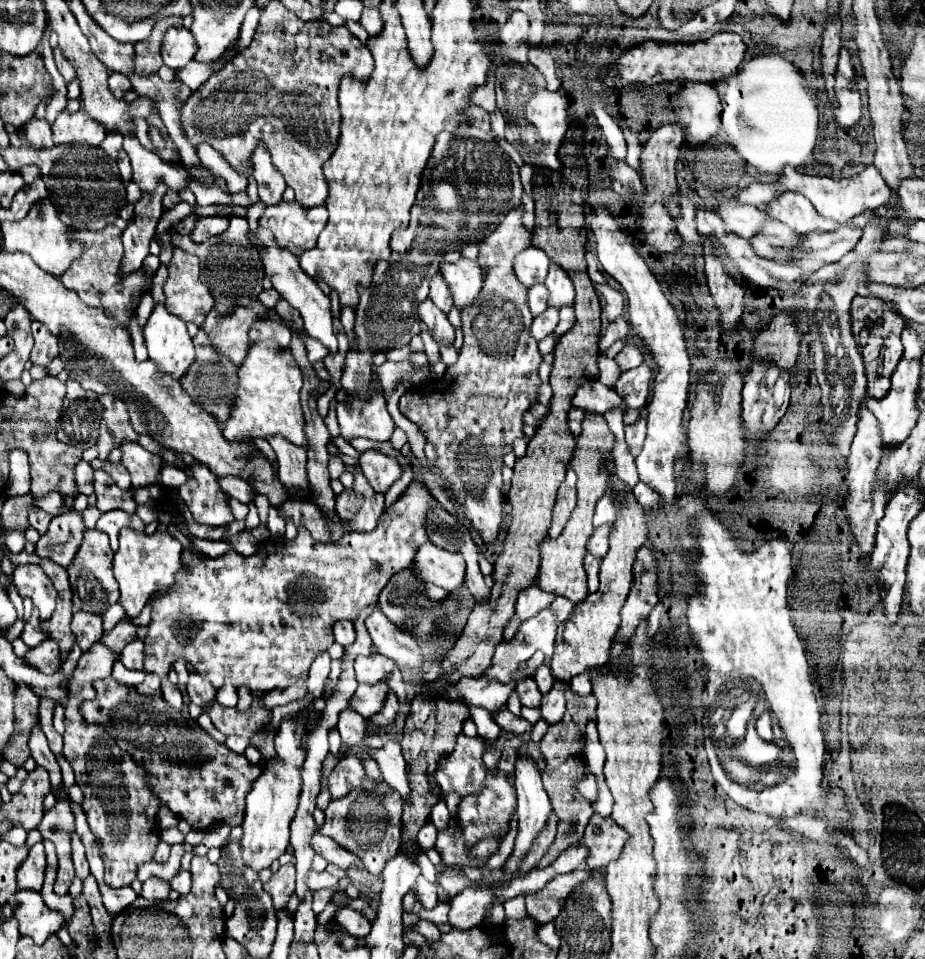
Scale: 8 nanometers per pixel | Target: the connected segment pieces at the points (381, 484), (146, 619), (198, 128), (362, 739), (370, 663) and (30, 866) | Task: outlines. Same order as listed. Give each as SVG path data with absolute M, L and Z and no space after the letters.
M376 450L362 452L360 466L362 466L362 472L368 478L370 486L382 494L386 494L386 490L402 476L402 466L396 460L390 460L388 456L384 456L382 452L376 452Z
M162 589L162 590L158 591L158 592L156 592L148 600L148 602L144 606L141 614L138 617L136 617L134 619L126 617L126 620L128 620L129 622L131 622L134 625L139 626L139 627L147 626L149 624L149 622L150 622L150 615L151 615L152 603L155 601L155 599L157 599L158 597L160 597L160 595L162 595L166 591L168 591L168 589Z
M284 4L268 6L256 28L256 34L246 50L234 56L216 76L192 92L182 108L182 126L192 146L210 142L226 160L242 174L250 166L250 156L258 142L264 142L272 154L272 164L282 172L286 184L296 192L296 202L304 208L320 206L328 196L328 182L322 164L332 156L340 136L340 106L338 88L344 74L368 78L372 72L372 54L346 26L330 26L324 20L300 20Z
M344 708L338 718L338 730L342 742L350 746L364 746L368 738L368 720L358 716L358 712L352 712L352 708Z
M368 654L368 656L356 656L354 670L360 684L376 684L386 678L388 672L396 668L396 662L382 654Z
M42 842L34 844L30 848L30 854L24 858L20 864L16 878L18 878L18 888L42 888L44 882L44 868L46 868L46 854Z

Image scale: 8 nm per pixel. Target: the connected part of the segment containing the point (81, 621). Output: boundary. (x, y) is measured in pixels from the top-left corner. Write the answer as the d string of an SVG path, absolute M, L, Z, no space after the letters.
M76 612L72 618L72 632L82 650L88 650L96 640L102 638L102 618L90 612Z

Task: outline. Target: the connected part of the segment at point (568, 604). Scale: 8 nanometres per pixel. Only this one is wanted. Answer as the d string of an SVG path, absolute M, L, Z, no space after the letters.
M558 596L558 598L554 600L554 604L552 604L552 610L554 610L554 614L556 614L556 622L564 622L564 620L568 618L568 614L572 612L572 606L574 606L574 602L572 602L570 598Z

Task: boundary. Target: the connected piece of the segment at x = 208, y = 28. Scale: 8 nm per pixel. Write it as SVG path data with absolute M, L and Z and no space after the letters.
M204 10L194 14L192 34L198 44L198 52L194 60L198 62L212 62L218 60L226 48L238 38L238 20L230 20L230 16L210 16Z

